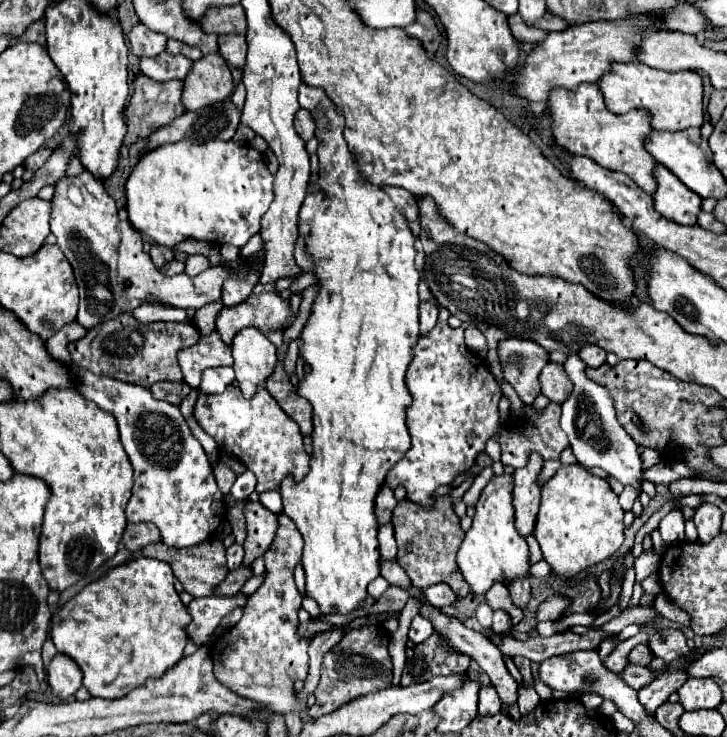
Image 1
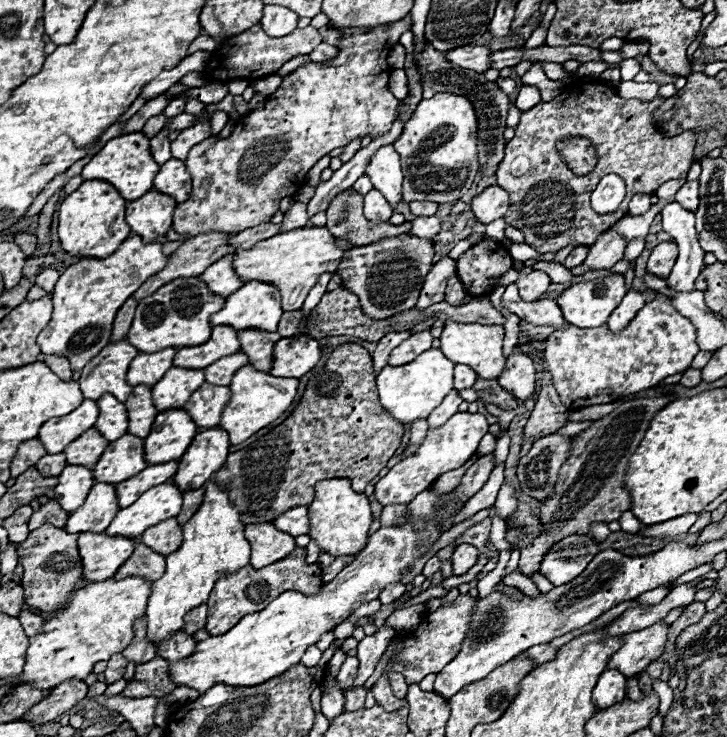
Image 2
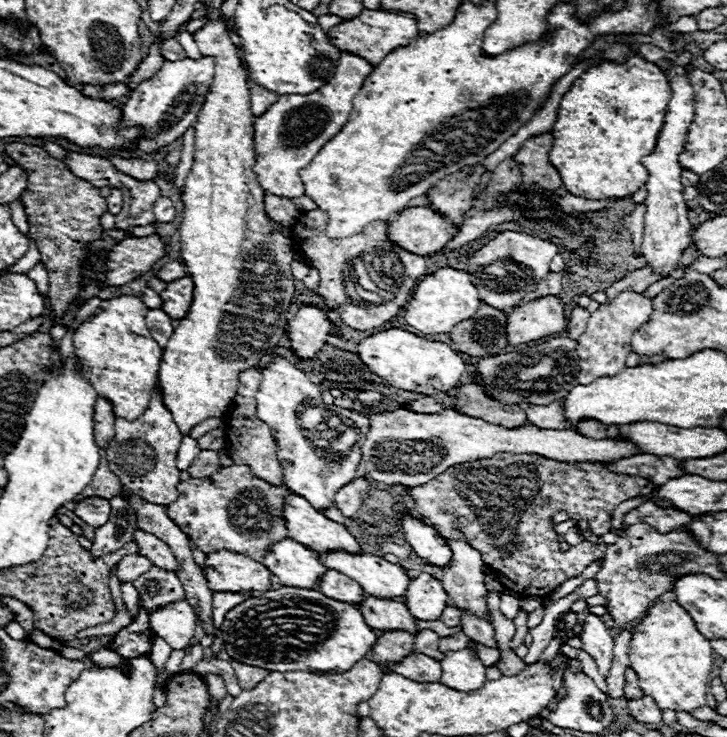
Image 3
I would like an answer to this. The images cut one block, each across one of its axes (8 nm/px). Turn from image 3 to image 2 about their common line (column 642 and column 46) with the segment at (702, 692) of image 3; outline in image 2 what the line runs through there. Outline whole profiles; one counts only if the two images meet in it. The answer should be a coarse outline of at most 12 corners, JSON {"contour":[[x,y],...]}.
{"contour":[[90,582],[30,638],[14,688],[86,680],[122,652],[150,582]]}

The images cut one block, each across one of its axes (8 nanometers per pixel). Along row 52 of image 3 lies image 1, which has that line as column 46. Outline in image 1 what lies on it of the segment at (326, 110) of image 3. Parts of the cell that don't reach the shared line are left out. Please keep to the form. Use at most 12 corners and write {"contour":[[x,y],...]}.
{"contour":[[46,350],[118,422],[134,468],[128,522],[174,548],[204,542],[226,502],[178,406]]}

